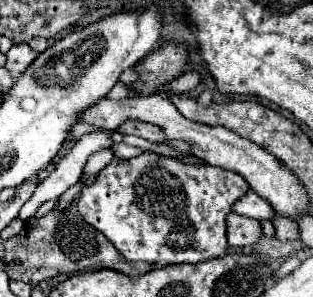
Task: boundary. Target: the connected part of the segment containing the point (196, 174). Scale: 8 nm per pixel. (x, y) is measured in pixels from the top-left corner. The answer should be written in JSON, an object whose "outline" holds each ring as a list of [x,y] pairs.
{"outline":[[[143,153],[139,157],[133,157],[133,159],[113,159],[95,179],[93,185],[89,187],[83,187],[81,191],[81,197],[79,197],[79,203],[77,203],[77,209],[81,213],[81,217],[91,223],[97,231],[101,231],[113,245],[115,249],[127,259],[127,261],[145,261],[145,263],[153,263],[153,265],[173,265],[173,263],[199,263],[199,261],[207,261],[207,259],[213,259],[213,257],[221,257],[227,253],[227,237],[225,237],[225,215],[231,211],[231,205],[243,197],[245,193],[249,191],[249,185],[247,181],[233,173],[233,171],[227,171],[227,169],[221,169],[221,167],[213,167],[213,165],[185,165],[177,159],[171,159],[171,157],[163,157],[163,155],[157,155],[157,153]]]}

